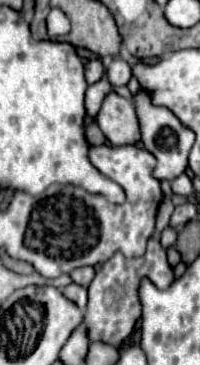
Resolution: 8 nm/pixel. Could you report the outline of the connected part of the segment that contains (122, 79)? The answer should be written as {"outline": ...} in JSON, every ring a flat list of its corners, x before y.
{"outline":[[114,57,108,61,108,67,106,67,106,75,110,79,110,83,116,87,116,85,128,85,128,81,132,79,132,69,130,65,120,59,120,57]]}

